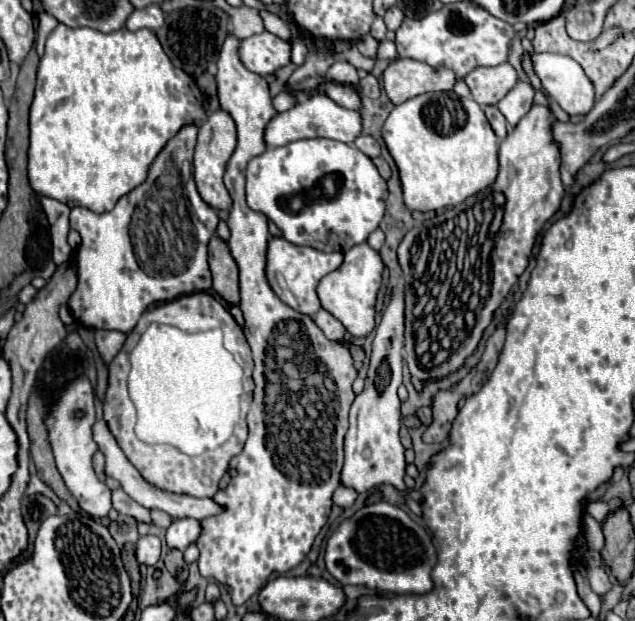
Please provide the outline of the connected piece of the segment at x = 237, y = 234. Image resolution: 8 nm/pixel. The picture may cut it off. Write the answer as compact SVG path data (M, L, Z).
M229 33L221 55L217 61L217 89L219 89L219 107L227 111L237 125L237 149L231 155L225 171L225 187L233 199L233 207L229 211L227 225L231 229L229 249L239 267L239 285L241 285L241 311L245 317L245 337L253 351L253 403L247 415L249 423L249 439L239 455L231 459L231 467L237 469L237 475L231 483L215 493L215 501L223 503L227 511L223 515L215 515L211 519L201 521L201 537L197 539L197 547L201 551L199 557L199 573L203 577L213 577L221 585L231 587L233 605L243 605L251 595L255 595L273 573L287 573L295 565L299 565L311 545L321 531L321 527L329 519L329 511L333 505L333 491L339 487L341 469L343 469L343 439L347 433L347 413L355 399L351 383L357 377L353 367L353 359L341 343L331 343L319 327L315 327L313 319L293 311L271 291L265 279L265 251L267 251L267 217L259 211L249 209L245 203L245 169L247 163L261 155L265 145L265 127L277 115L271 105L269 83L251 73L239 59L239 39Z

